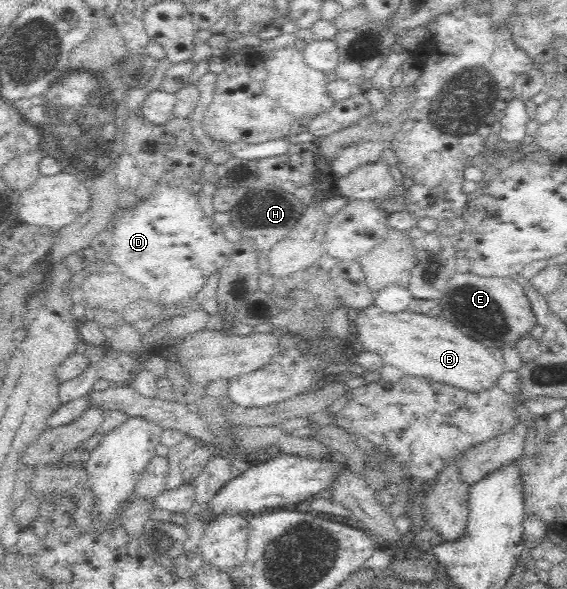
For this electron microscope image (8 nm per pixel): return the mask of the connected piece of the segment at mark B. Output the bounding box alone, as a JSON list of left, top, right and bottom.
[352,305,507,394]

